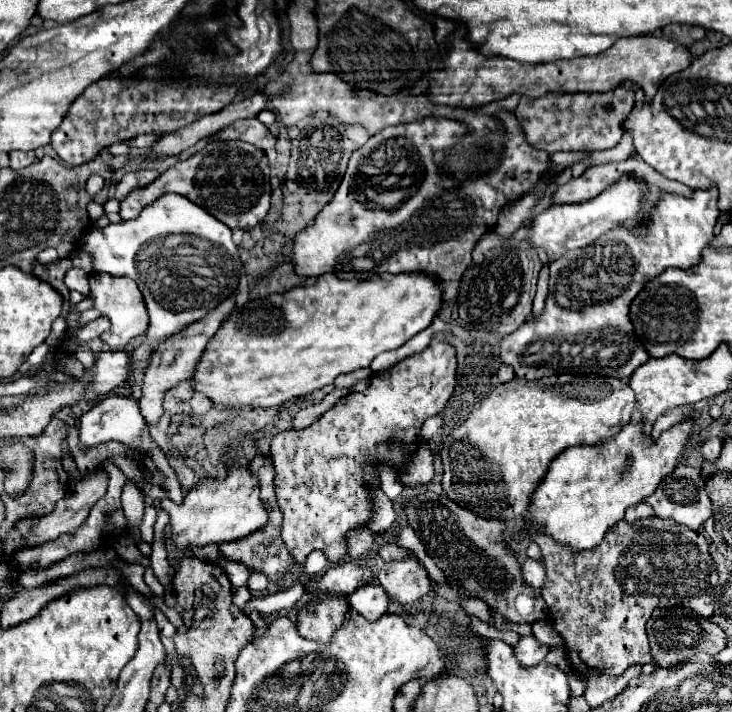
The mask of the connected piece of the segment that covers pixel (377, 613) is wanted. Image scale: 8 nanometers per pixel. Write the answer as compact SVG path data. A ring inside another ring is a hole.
M376 583L358 587L358 591L354 591L348 597L348 603L354 611L358 611L368 621L380 619L384 613L388 613L388 607L390 607L390 599L388 599L386 591Z

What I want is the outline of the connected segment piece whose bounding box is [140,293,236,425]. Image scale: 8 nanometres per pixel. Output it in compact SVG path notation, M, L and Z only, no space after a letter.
M236 293L230 295L228 299L224 299L218 307L214 307L214 311L210 311L210 315L198 319L198 323L192 323L190 327L182 329L180 333L168 337L164 343L160 343L154 351L154 355L150 357L148 365L146 365L146 373L144 373L144 385L142 385L142 399L140 399L140 411L146 419L148 425L156 423L162 415L162 397L164 393L178 385L182 379L190 379L194 369L196 369L196 363L206 347L206 343L214 337L214 333L220 329L220 325L230 317L230 313L234 311L236 307Z

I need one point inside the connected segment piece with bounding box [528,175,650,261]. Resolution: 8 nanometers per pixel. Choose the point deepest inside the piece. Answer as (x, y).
(562, 227)

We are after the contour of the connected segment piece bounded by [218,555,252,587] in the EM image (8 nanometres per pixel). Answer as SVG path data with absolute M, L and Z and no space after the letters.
M222 555L218 557L218 565L226 571L230 583L232 583L234 587L246 587L246 585L248 585L248 577L250 577L252 571L250 571L246 565L234 563L234 561L230 561L230 559L222 557Z

